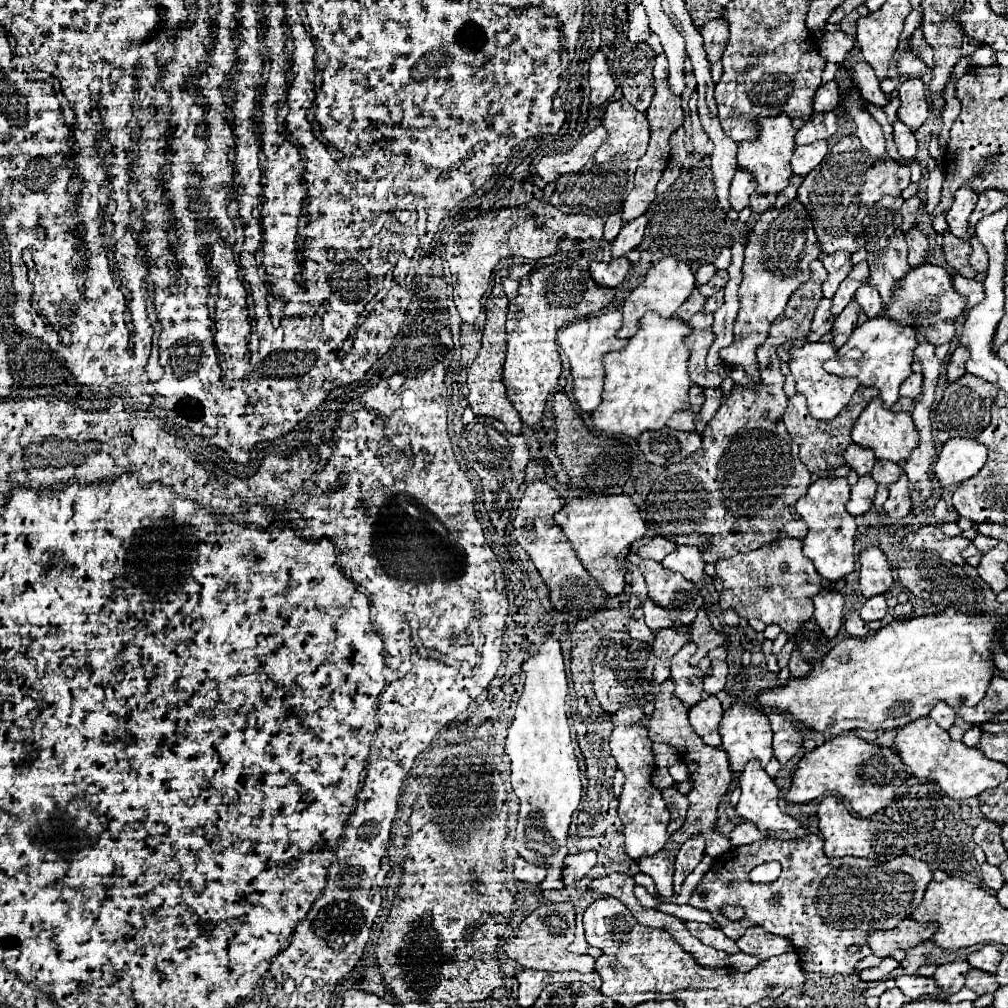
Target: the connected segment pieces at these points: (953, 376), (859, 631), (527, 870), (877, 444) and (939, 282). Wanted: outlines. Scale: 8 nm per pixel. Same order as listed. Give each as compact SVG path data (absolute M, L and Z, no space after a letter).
M956 347L956 351L950 357L948 369L946 369L946 377L948 381L956 381L966 373L966 361L968 361L968 349L966 347Z
M852 611L844 617L844 627L848 631L848 635L852 637L866 637L868 635L868 625L860 619L860 613L858 611Z
M518 857L516 863L514 863L514 877L520 879L520 881L524 881L524 883L540 885L544 881L544 877L546 877L546 869L538 867L538 865L532 865L526 859Z
M876 397L868 403L868 407L860 413L858 421L852 427L852 441L862 447L870 447L876 455L876 459L888 459L894 463L902 463L910 457L910 453L918 447L918 431L914 427L914 421L910 413L894 413L884 407L884 403Z
M924 263L920 267L910 269L906 277L896 281L894 291L890 295L890 303L882 307L882 315L896 323L910 325L922 331L928 325L934 325L938 321L954 321L958 315L964 313L964 305L966 305L966 299L960 297L952 287L952 279L948 271L944 267Z

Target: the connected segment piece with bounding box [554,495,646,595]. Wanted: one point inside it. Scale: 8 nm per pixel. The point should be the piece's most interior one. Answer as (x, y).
(599, 529)

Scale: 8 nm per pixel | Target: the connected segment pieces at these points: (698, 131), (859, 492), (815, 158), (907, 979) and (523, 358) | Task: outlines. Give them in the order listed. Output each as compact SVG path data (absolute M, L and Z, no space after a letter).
M692 113L692 145L698 153L706 153L706 155L710 155L714 149L714 143L708 139L706 131L702 129L696 113Z
M862 475L858 479L858 483L852 487L852 495L850 495L850 501L846 505L848 513L854 515L854 517L866 513L870 509L870 505L872 505L874 495L876 495L876 487L878 485L870 475Z
M816 141L804 147L796 147L792 153L792 171L794 175L802 175L806 177L808 171L812 171L816 165L820 165L820 161L824 159L824 155L828 153L828 143L826 141Z
M900 975L896 977L896 987L908 999L918 999L918 995L938 995L940 991L932 977L920 977L920 975Z
M562 259L552 265L542 265L530 275L520 279L518 297L510 303L506 321L506 363L504 385L508 399L520 413L526 425L534 425L544 415L544 403L548 393L556 387L560 375L560 355L556 345L556 333L568 323L594 315L606 307L616 295L616 289L598 285L588 269L588 259Z

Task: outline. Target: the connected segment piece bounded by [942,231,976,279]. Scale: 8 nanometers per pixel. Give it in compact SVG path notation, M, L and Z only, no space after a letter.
M944 233L942 235L942 251L944 251L944 259L946 263L958 271L960 275L972 279L976 273L972 271L970 263L968 263L968 255L970 255L970 243L964 239L956 239L952 233Z

